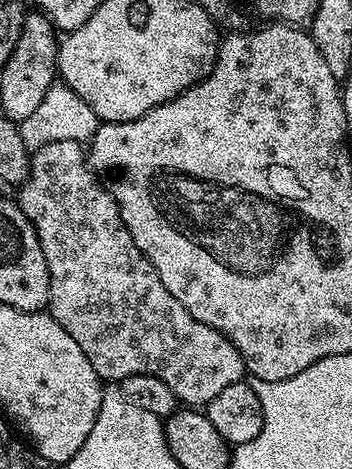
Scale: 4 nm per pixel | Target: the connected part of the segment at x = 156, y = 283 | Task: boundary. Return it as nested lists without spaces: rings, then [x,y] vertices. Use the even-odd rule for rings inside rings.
[[[52,140],[31,152],[28,177],[19,184],[18,206],[42,245],[42,257],[46,257],[50,277],[47,310],[82,345],[82,353],[86,353],[101,380],[119,381],[134,373],[146,373],[158,377],[158,381],[166,381],[181,404],[192,409],[203,408],[226,385],[245,378],[244,359],[224,334],[190,317],[166,285],[162,285],[162,277],[158,277],[152,262],[134,245],[116,202],[109,194],[100,192],[95,178],[85,148],[79,142]]]

